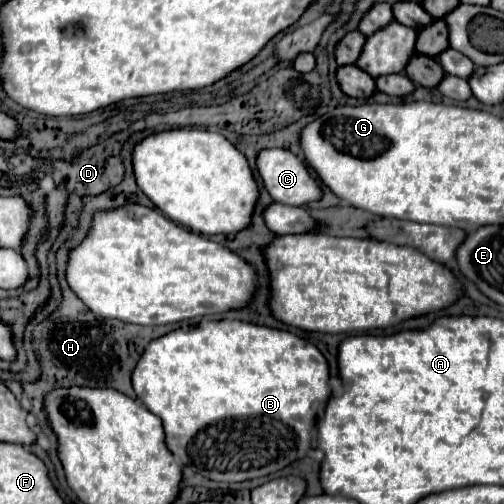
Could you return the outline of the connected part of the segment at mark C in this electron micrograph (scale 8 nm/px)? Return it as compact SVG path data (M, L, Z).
M264 148L256 156L262 184L274 202L302 206L320 198L320 188L298 156L282 148Z

